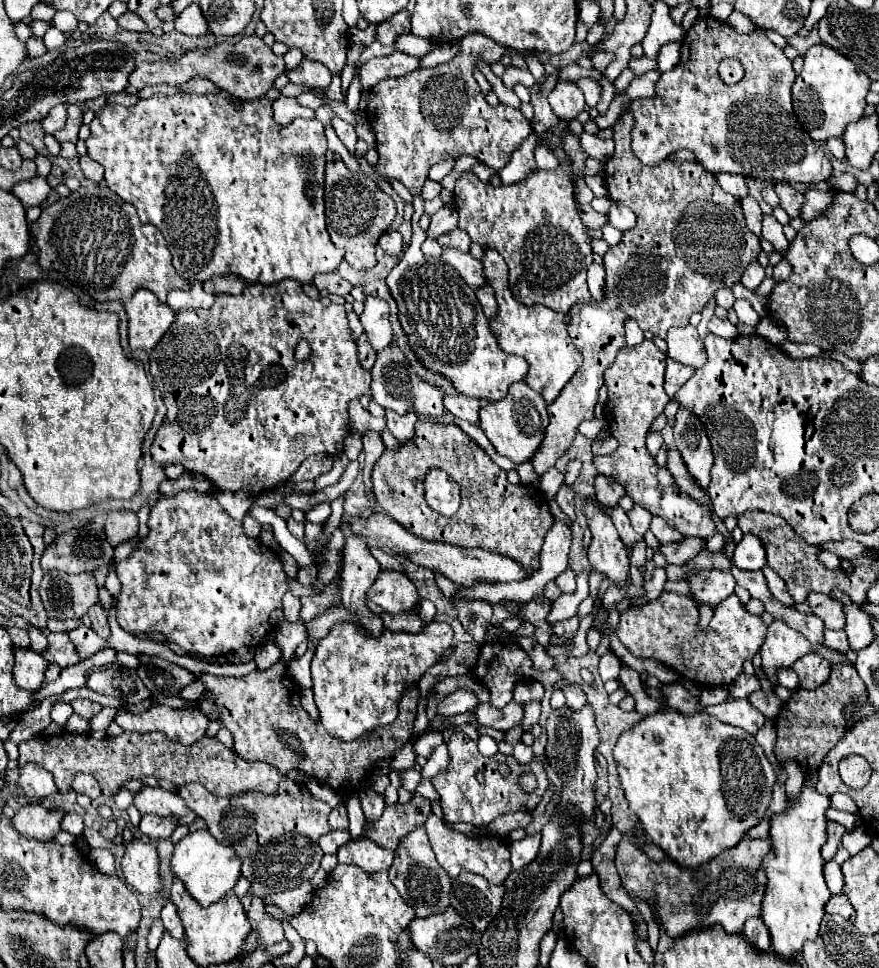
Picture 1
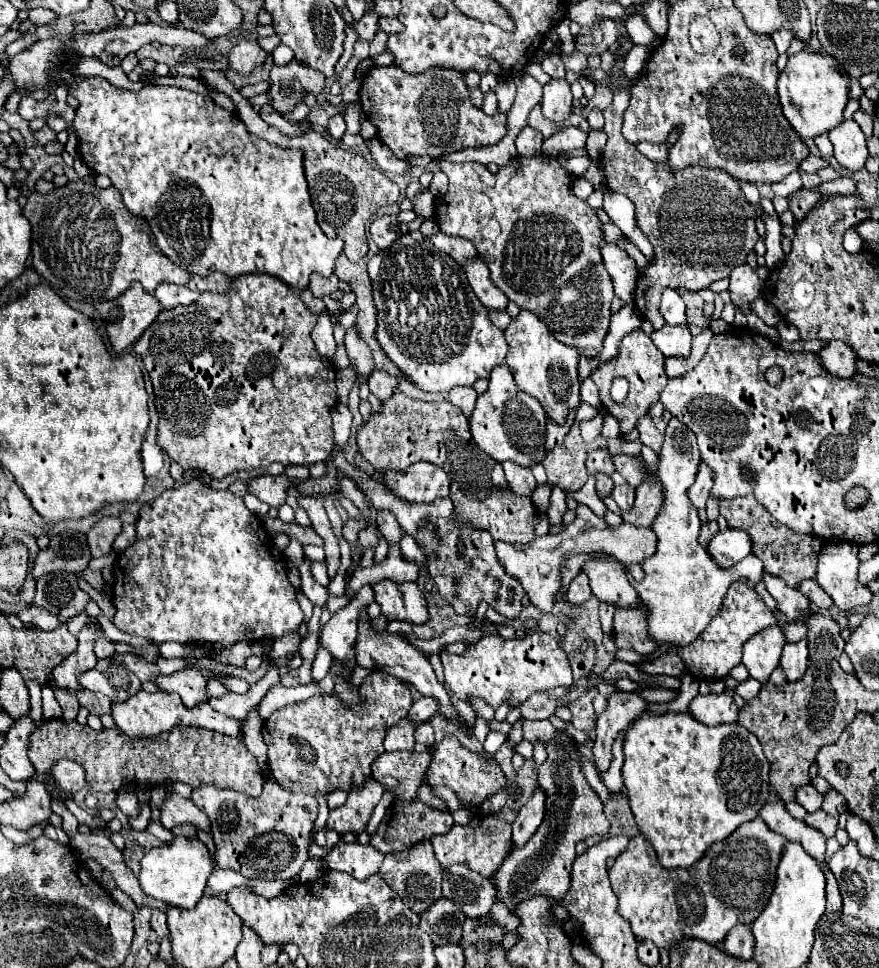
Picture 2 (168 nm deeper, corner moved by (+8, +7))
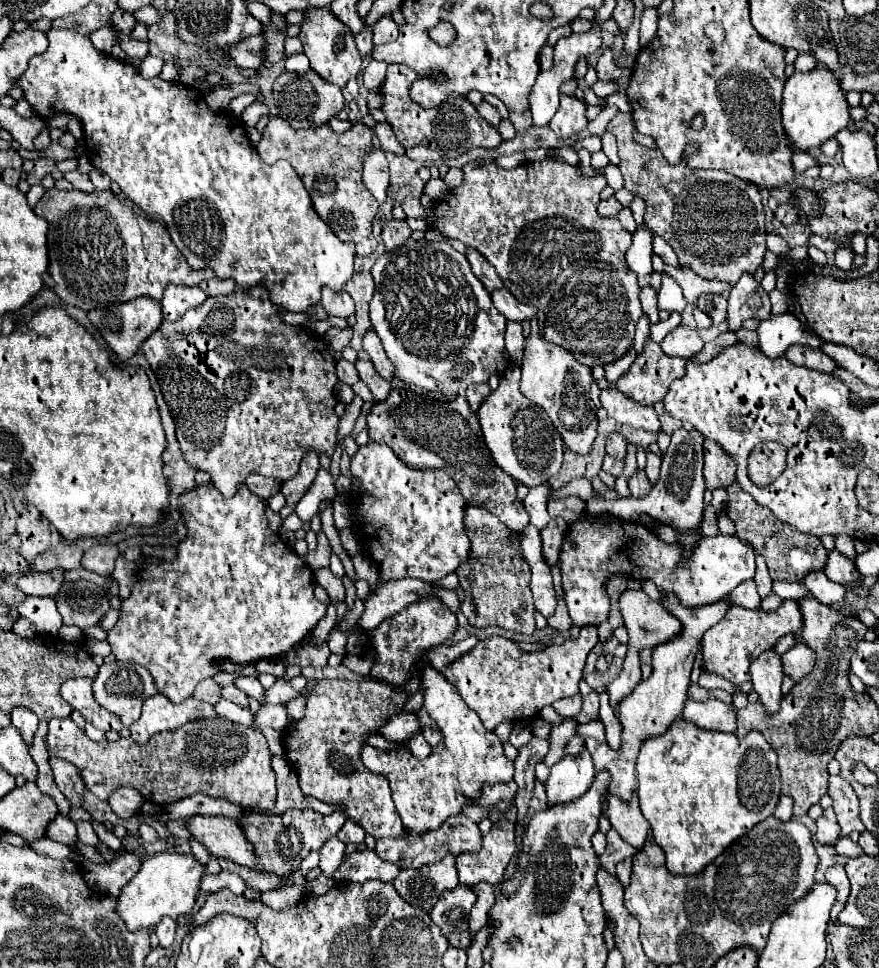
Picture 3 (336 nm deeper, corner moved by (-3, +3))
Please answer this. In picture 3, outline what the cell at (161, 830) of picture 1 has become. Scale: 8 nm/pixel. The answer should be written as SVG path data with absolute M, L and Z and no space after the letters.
M119 788L111 794L111 798L107 802L119 818L131 818L131 816L135 816L135 806L139 806L139 802L143 802L143 796L137 790Z

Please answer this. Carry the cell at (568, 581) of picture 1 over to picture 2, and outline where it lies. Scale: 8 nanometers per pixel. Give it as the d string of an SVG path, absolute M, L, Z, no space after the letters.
M584 504L578 506L576 514L578 514L576 520L558 536L550 536L550 534L538 536L528 546L510 544L510 542L494 542L496 558L504 566L506 574L512 576L514 580L518 580L522 584L522 588L526 590L526 594L530 596L530 602L536 604L544 612L552 610L554 594L562 588L560 570L570 556L576 556L580 552L596 552L596 550L604 548L606 554L618 558L622 564L630 564L630 562L642 562L644 558L650 558L656 550L656 532L652 532L650 528L636 528L636 526L624 524L624 522L622 522L622 526L612 528L604 522L604 518L596 516Z

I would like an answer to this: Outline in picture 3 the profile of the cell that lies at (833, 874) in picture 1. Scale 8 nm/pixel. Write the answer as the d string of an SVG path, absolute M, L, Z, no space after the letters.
M781 796L781 800L779 800L773 816L779 818L781 822L783 822L783 820L785 820L785 822L791 820L791 818L793 818L793 798L791 798L791 796Z

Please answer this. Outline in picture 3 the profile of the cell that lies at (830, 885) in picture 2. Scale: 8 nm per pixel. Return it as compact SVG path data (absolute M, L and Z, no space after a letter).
M831 866L825 872L825 880L827 880L827 884L835 886L835 890L837 890L837 900L835 900L833 910L831 910L831 920L835 920L837 914L845 908L845 902L849 898L849 878L847 878L843 866Z

